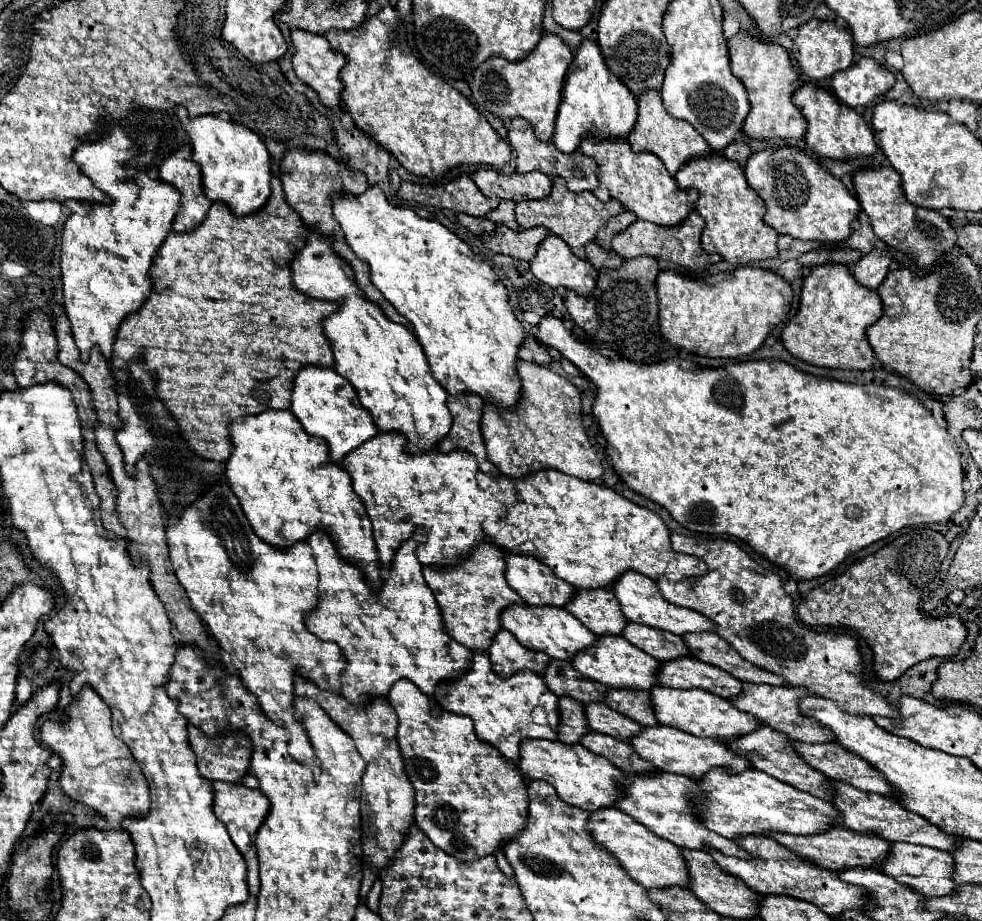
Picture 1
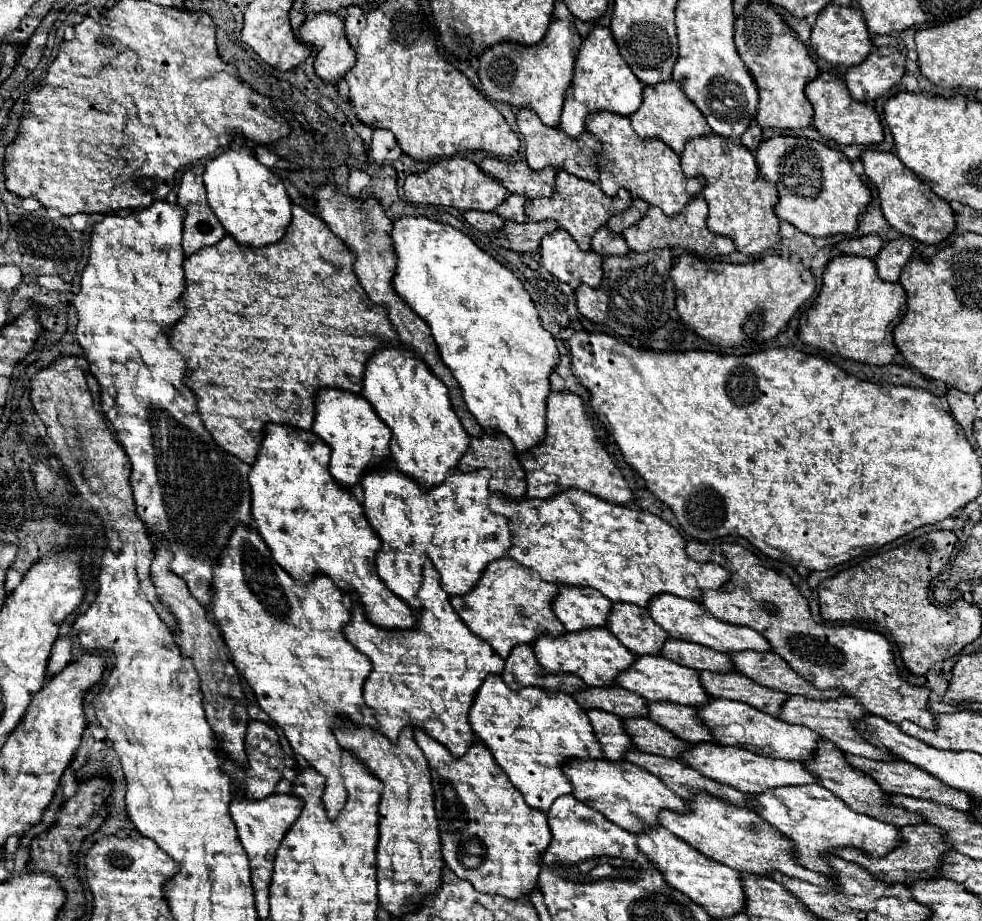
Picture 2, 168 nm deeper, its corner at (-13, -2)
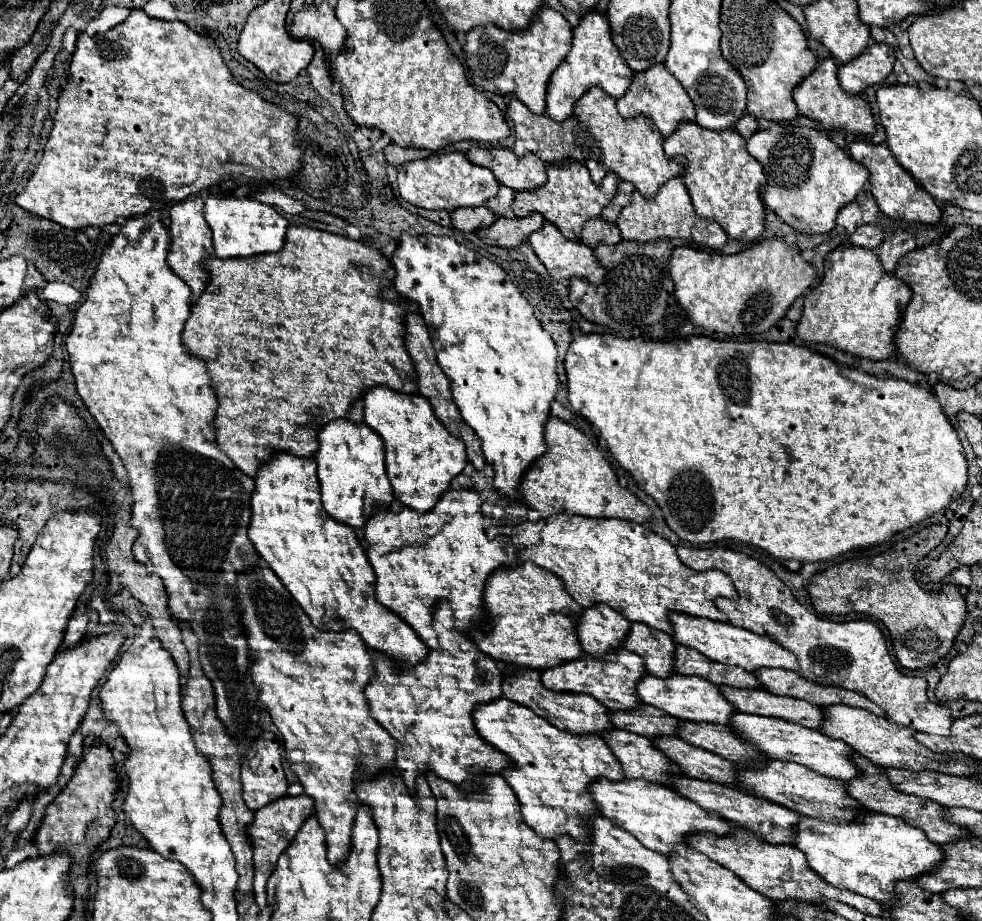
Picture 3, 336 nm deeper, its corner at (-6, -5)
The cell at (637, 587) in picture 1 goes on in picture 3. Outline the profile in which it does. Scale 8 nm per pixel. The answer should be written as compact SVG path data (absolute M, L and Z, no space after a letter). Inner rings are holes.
M671 612L669 622L671 622L671 628L673 628L673 642L675 644L695 648L703 656L707 656L715 662L739 666L739 668L745 668L749 672L753 672L761 666L787 668L787 670L799 672L799 664L797 664L795 654L791 654L789 650L785 650L783 646L779 646L771 638L763 638L759 634L753 634L745 628L731 626L727 622L713 622L713 620L707 620L707 618L695 618L695 616L687 616L687 614L681 614L681 612Z

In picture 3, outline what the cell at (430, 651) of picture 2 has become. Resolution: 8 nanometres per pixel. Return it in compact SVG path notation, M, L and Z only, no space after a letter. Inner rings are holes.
M441 602L435 606L433 612L433 630L439 638L439 648L429 650L425 660L421 660L417 666L405 666L399 660L393 660L391 656L385 656L383 652L371 650L371 658L375 662L375 672L371 676L371 684L365 686L365 698L369 704L369 714L395 738L397 750L395 750L395 766L405 780L405 784L415 790L415 778L417 774L425 774L427 770L433 770L439 778L445 778L449 782L475 782L479 774L483 772L501 772L509 760L499 750L491 748L481 740L473 726L471 712L475 704L479 702L491 702L501 696L501 672L497 668L497 662L491 656L485 656L477 644L463 632L455 630L451 606Z

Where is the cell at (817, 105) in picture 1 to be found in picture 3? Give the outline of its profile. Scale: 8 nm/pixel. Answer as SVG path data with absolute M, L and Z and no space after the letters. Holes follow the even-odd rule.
M825 58L819 62L815 72L807 76L795 88L793 98L795 98L795 104L801 116L807 116L809 120L821 124L827 130L841 130L843 134L853 134L853 136L873 136L875 134L875 120L873 120L869 104L861 96L851 96L841 90L839 80L837 80L837 64L831 58Z

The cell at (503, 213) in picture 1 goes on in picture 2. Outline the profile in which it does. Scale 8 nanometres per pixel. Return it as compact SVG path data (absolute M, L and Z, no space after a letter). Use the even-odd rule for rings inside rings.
M508 195L508 199L502 205L498 205L496 213L502 219L510 219L510 221L522 223L522 221L526 221L526 215L524 215L524 199L520 195Z

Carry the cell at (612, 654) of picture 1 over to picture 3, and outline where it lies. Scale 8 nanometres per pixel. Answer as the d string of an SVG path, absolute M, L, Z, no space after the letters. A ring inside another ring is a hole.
M673 672L667 678L657 678L657 676L645 674L637 682L635 692L645 704L651 704L663 712L669 712L671 716L675 716L679 720L689 720L689 722L727 724L727 720L731 718L731 712L735 712L735 708L731 708L731 704L727 704L727 700L723 700L723 696L719 696L719 690L715 684L701 680L697 676L681 676L681 674Z

